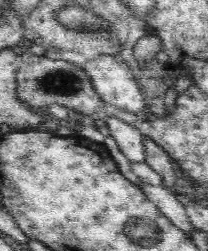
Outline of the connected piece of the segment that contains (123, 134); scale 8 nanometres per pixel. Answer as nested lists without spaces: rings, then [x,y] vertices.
[[[106,118],[103,123],[110,129],[110,136],[116,140],[120,151],[131,162],[145,162],[143,135],[129,123],[116,118]]]

